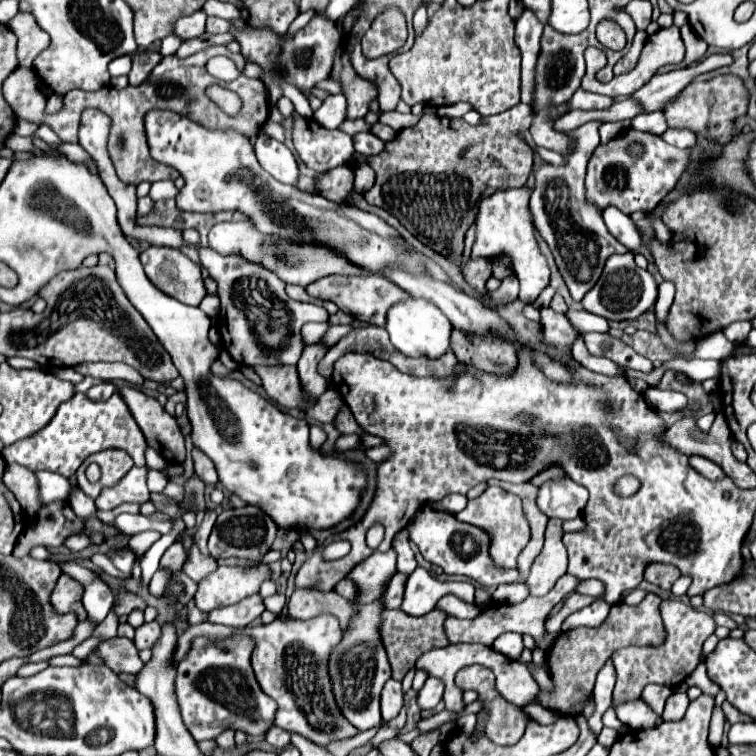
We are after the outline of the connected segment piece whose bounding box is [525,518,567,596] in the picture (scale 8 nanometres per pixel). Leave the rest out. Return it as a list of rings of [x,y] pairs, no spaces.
[[[551,518],[545,530],[545,546],[541,554],[535,558],[529,576],[525,578],[525,586],[531,596],[545,596],[555,582],[567,574],[567,548],[563,544],[563,520]]]

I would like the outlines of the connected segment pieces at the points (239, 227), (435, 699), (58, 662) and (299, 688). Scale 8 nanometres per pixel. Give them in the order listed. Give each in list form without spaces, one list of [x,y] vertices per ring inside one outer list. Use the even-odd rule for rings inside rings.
[[[247,220],[215,224],[209,232],[209,246],[223,256],[231,254],[231,252],[239,252],[239,254],[247,256],[249,260],[259,260],[259,262],[267,264],[267,268],[271,268],[283,282],[299,284],[299,286],[307,286],[319,278],[331,276],[331,274],[367,272],[363,268],[355,268],[353,264],[347,264],[347,260],[343,260],[343,256],[339,256],[335,252],[327,252],[327,248],[299,248],[295,244],[287,244],[285,240],[275,240],[275,236],[263,236],[261,232],[255,232],[251,228],[251,224],[247,224]]]
[[[427,678],[423,688],[419,690],[419,696],[417,696],[417,704],[421,710],[431,710],[439,704],[439,700],[443,698],[443,682],[437,680],[437,678]]]
[[[67,654],[67,656],[53,656],[47,662],[49,662],[49,666],[79,666],[81,664],[81,660],[77,660],[71,654]]]
[[[319,614],[309,620],[297,620],[297,618],[277,618],[269,626],[259,628],[227,628],[227,626],[215,626],[215,624],[197,624],[191,626],[185,634],[179,636],[179,648],[175,650],[179,662],[187,654],[187,644],[191,644],[191,638],[195,636],[209,636],[209,638],[227,638],[237,632],[247,632],[255,638],[255,652],[251,656],[251,664],[255,668],[255,676],[263,688],[277,704],[279,710],[275,714],[275,726],[305,736],[307,740],[329,746],[335,740],[345,740],[351,736],[357,736],[357,728],[345,720],[341,714],[333,686],[331,686],[331,674],[329,674],[329,656],[331,650],[341,642],[343,632],[339,628],[339,620],[333,614]]]

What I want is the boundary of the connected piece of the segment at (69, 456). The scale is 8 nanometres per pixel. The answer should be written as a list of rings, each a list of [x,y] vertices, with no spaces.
[[[117,392],[105,402],[91,402],[85,394],[75,394],[71,400],[59,406],[55,418],[51,420],[51,424],[47,424],[47,428],[43,428],[43,432],[37,432],[27,440],[19,440],[3,448],[1,454],[7,462],[17,462],[33,472],[47,470],[69,478],[77,472],[77,468],[89,454],[105,448],[121,448],[129,452],[135,466],[145,466],[147,442]]]

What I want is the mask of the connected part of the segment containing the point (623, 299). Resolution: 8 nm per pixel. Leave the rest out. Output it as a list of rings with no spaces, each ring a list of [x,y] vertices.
[[[627,252],[627,254],[609,256],[601,278],[585,294],[581,304],[587,312],[593,312],[607,320],[621,322],[621,320],[635,320],[641,314],[645,314],[649,308],[653,308],[653,304],[657,302],[657,296],[659,296],[659,286],[657,286],[655,276],[649,270],[635,266],[633,252]]]

